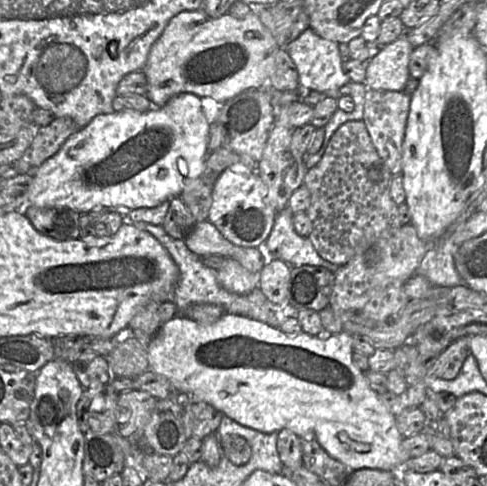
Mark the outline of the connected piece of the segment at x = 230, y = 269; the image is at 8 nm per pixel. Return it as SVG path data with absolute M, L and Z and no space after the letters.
M225 258L223 266L217 271L218 283L226 290L247 294L259 287L260 273L252 273L239 262Z

